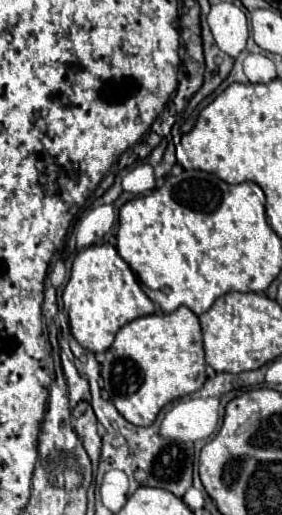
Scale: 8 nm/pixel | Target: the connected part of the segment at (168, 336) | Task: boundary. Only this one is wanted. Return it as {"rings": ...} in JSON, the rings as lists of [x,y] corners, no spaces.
{"rings":[[[180,306],[172,314],[150,314],[120,328],[102,362],[102,378],[118,412],[136,426],[150,426],[158,412],[176,398],[202,388],[206,362],[198,316]]]}

